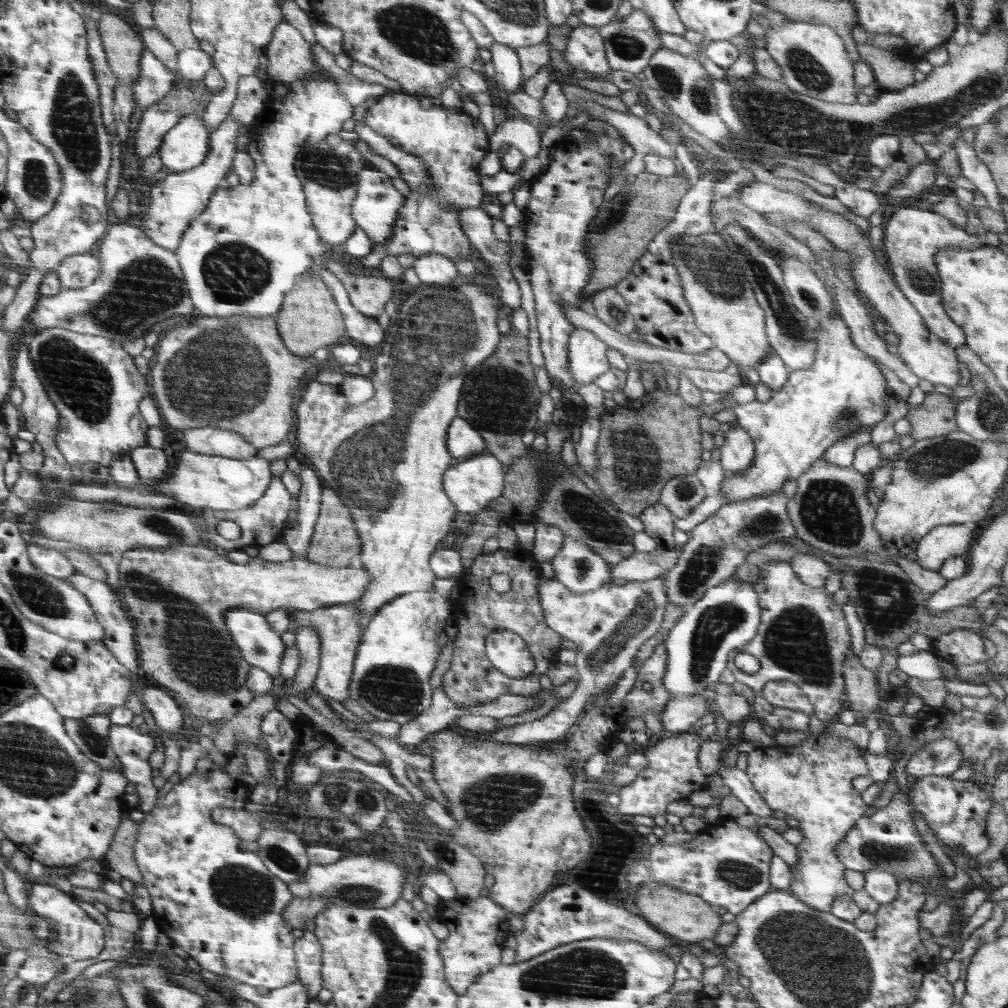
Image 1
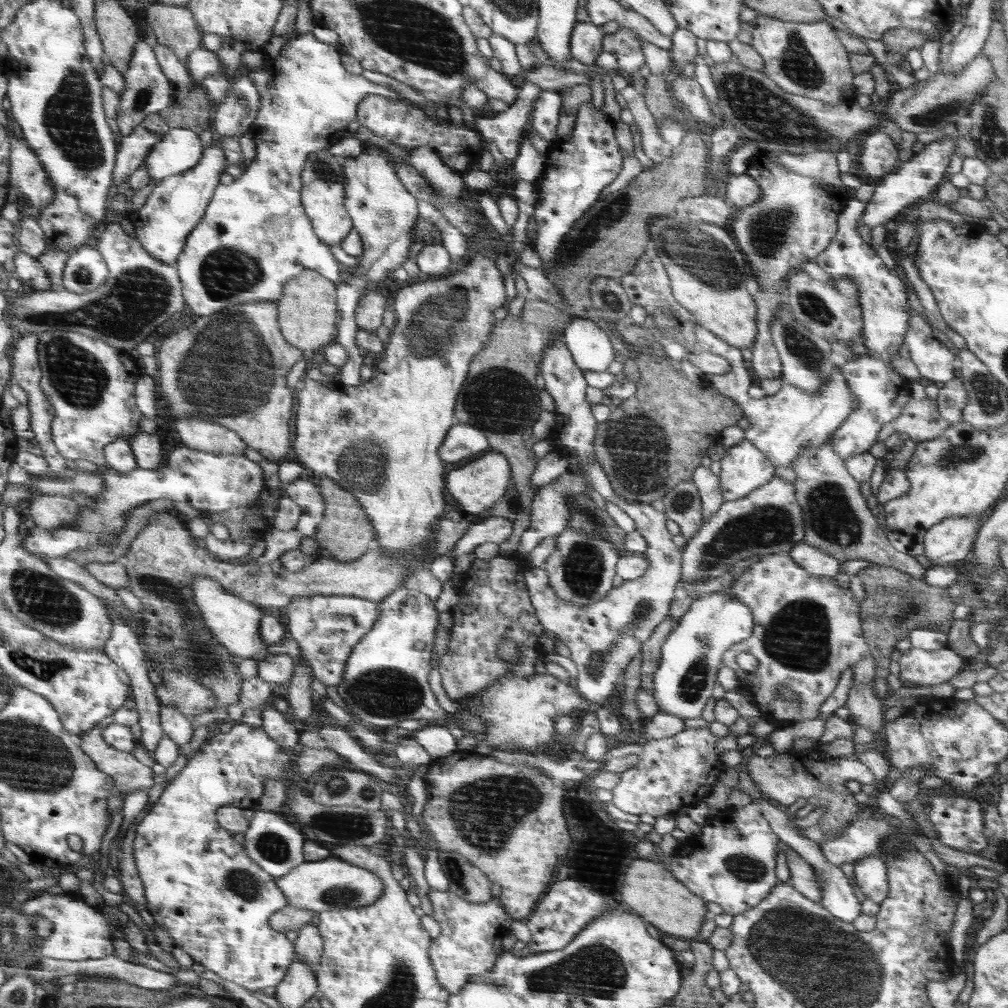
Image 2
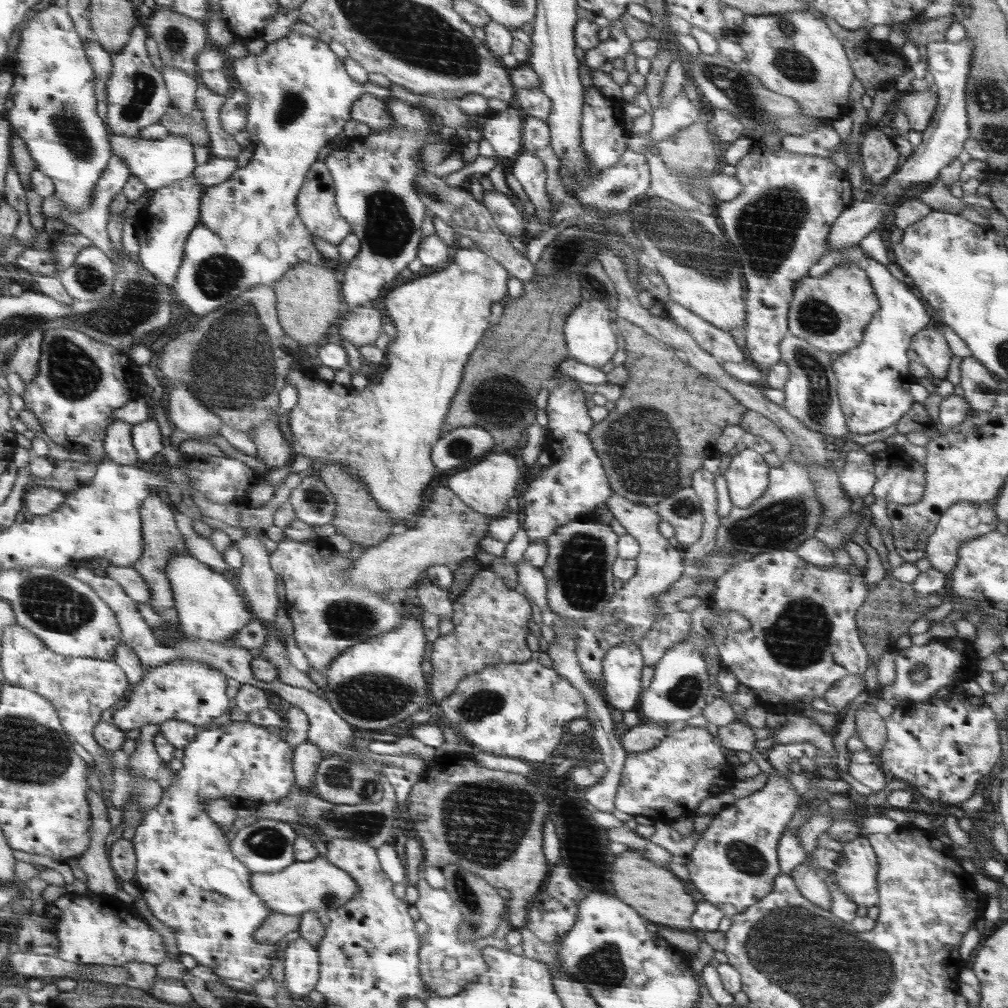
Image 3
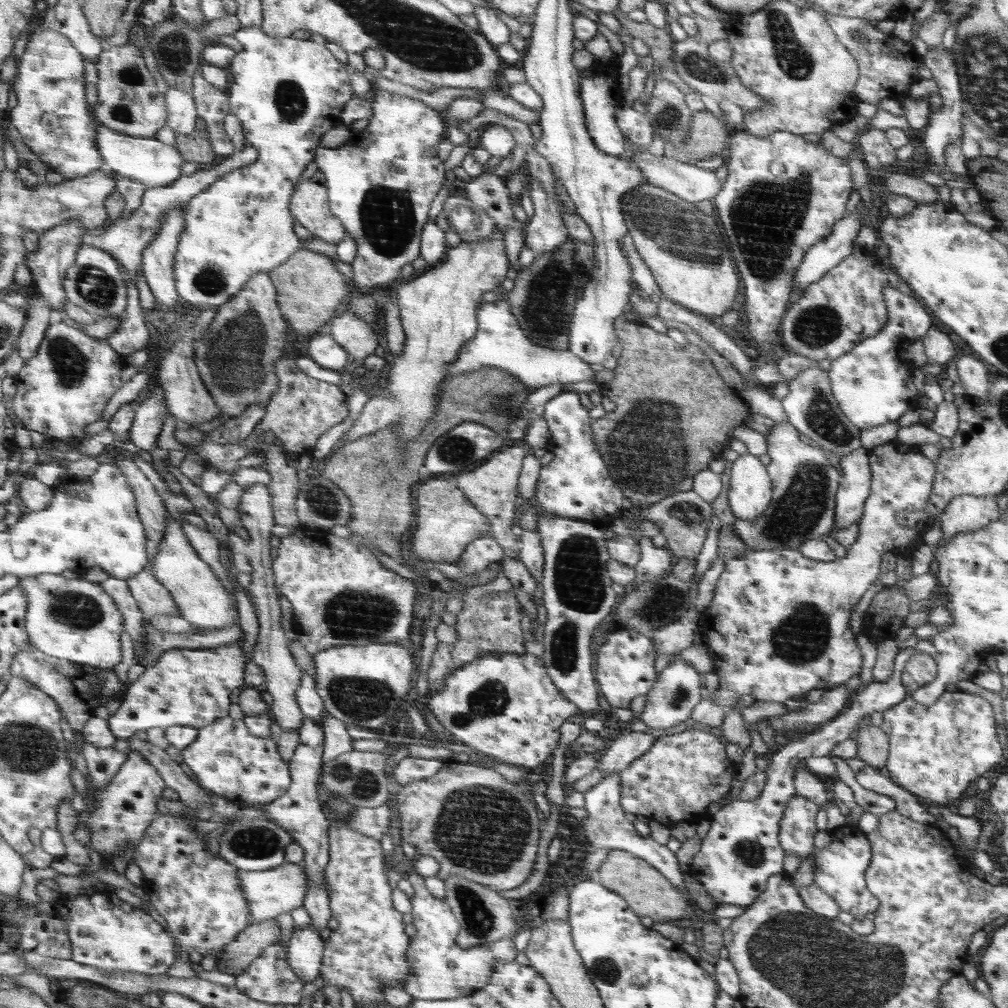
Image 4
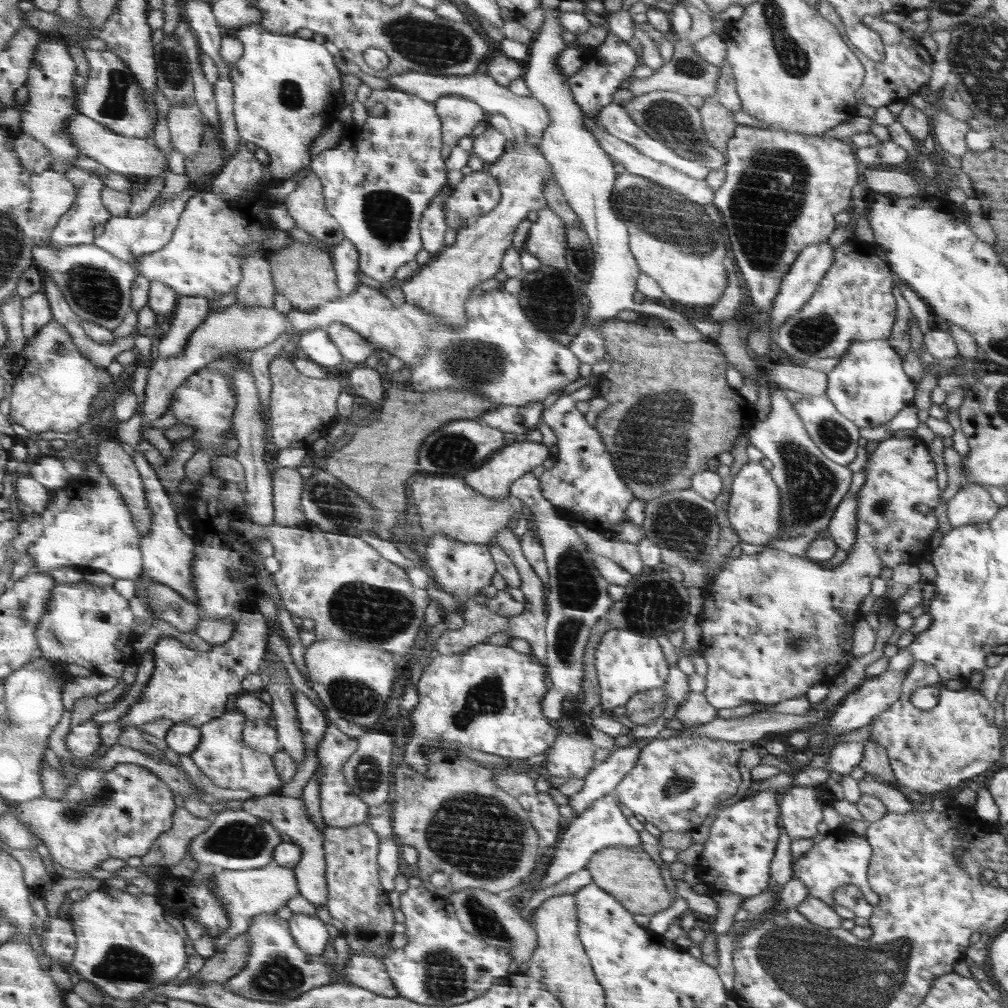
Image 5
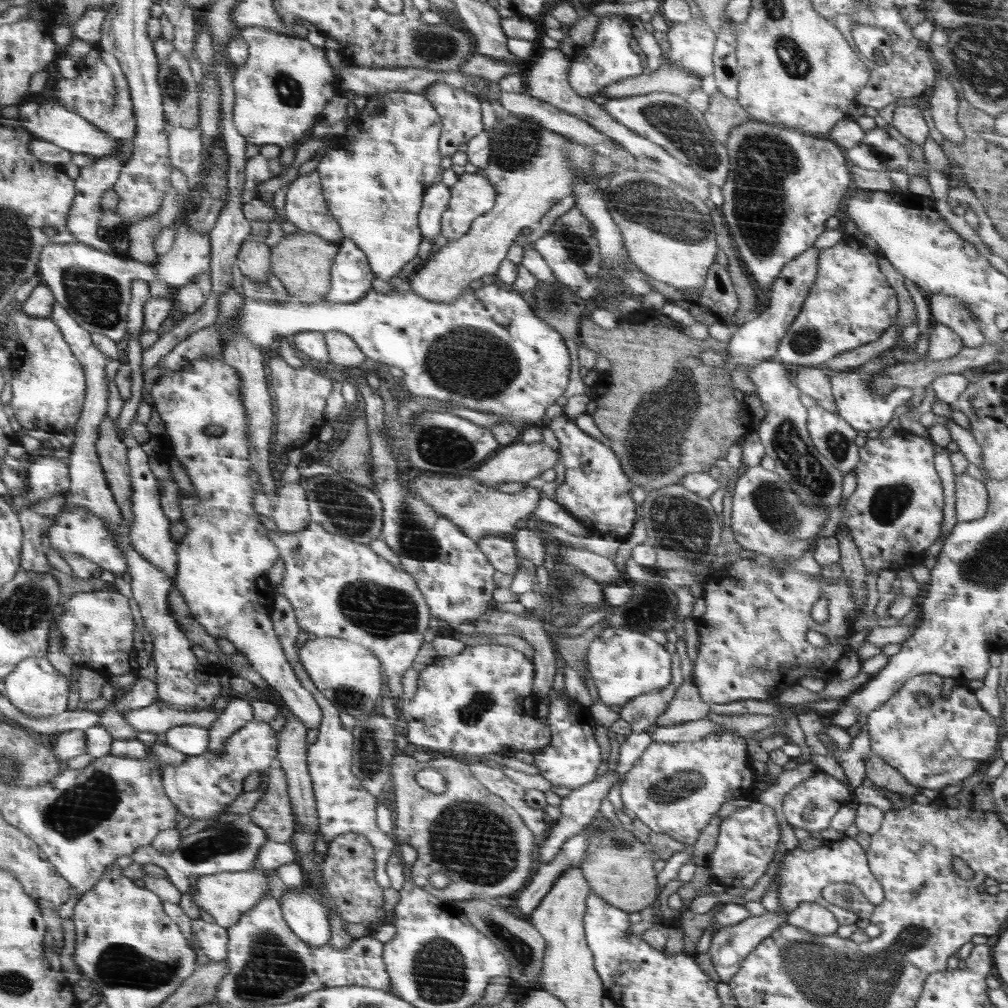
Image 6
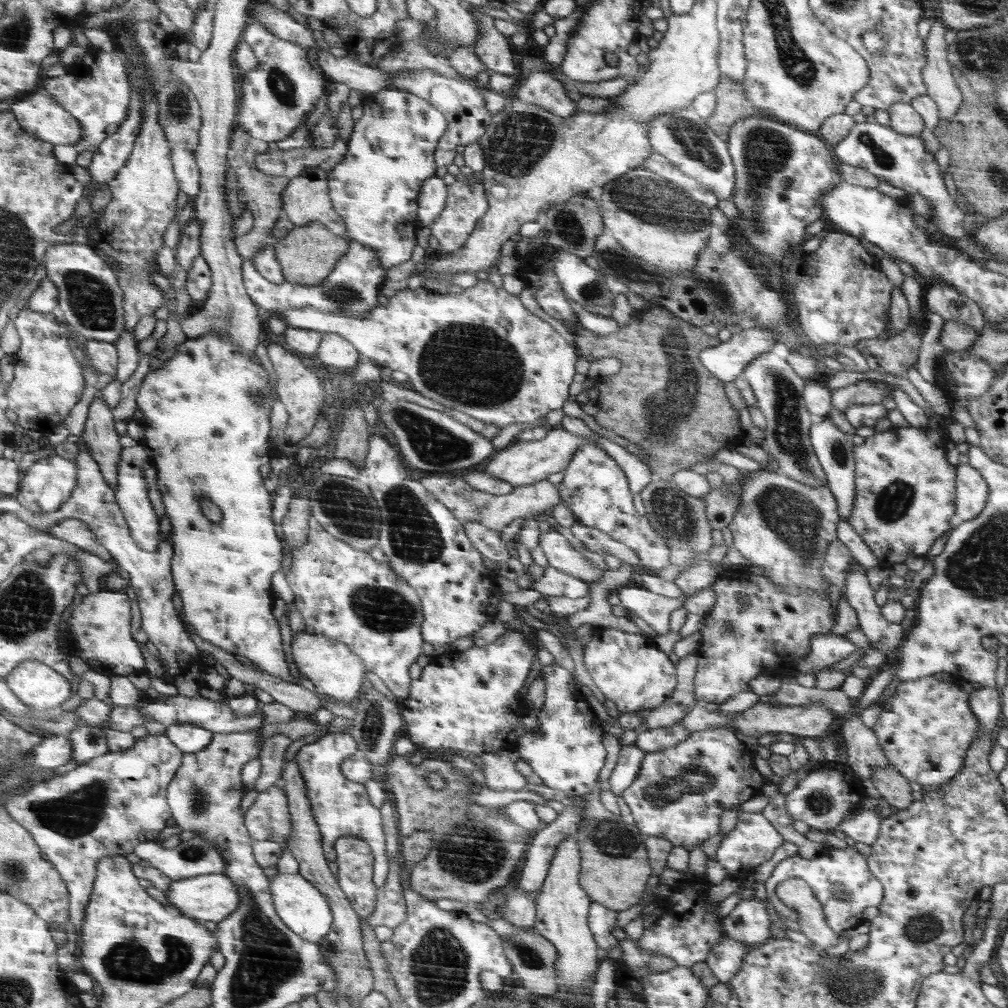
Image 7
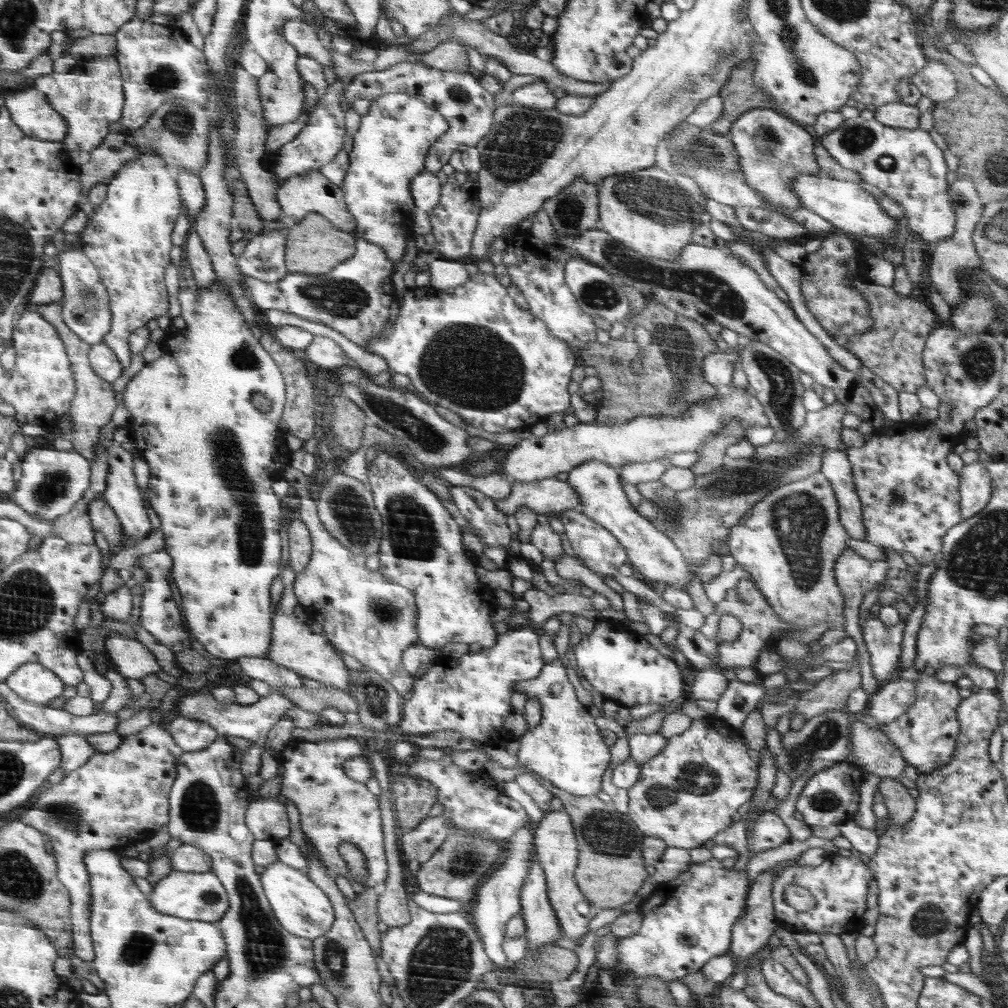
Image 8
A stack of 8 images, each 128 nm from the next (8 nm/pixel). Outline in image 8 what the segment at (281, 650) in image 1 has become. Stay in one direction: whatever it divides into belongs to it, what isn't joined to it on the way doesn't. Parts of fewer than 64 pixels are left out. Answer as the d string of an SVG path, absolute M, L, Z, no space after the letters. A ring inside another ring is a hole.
M115 441L106 449L109 454L111 472L108 478L108 488L104 494L105 499L122 519L126 534L141 541L146 540L152 536L154 530L152 530L152 520L148 514L149 500L142 495L142 488L138 486L138 480L134 474L134 451L125 450L120 443Z

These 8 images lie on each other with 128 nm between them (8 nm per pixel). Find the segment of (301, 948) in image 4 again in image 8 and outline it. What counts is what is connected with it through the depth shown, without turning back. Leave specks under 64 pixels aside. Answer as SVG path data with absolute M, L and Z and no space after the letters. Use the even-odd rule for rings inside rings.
M279 860L265 868L261 875L261 884L278 923L291 934L312 941L329 932L335 920L332 904L328 896L312 883L308 875Z

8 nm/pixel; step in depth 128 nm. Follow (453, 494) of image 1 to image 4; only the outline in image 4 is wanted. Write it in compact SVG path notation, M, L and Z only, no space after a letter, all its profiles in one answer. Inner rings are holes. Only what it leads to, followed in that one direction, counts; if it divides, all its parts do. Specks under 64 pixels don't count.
M523 442L509 443L504 447L504 452L490 458L478 469L458 476L457 486L470 498L474 506L478 506L490 520L490 535L502 544L505 556L513 561L521 561L521 552L518 552L518 540L512 534L512 522L514 522L514 510L516 510L516 498L519 494L516 486L516 476L520 474L520 468L524 468L525 456L530 448Z

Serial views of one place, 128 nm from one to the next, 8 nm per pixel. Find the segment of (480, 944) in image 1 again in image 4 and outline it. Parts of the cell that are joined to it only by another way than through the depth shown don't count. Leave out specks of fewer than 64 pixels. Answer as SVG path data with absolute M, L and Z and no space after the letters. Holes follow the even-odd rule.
M412 874L405 879L414 887L410 903L412 903L412 923L416 928L416 934L414 942L410 942L410 954L406 954L405 958L406 962L410 962L409 979L406 979L401 987L414 999L448 1000L470 996L487 985L491 974L495 972L495 961L506 962L516 959L517 949L510 937L498 943L461 947L457 942L460 924L457 923L449 904L428 890L423 876Z

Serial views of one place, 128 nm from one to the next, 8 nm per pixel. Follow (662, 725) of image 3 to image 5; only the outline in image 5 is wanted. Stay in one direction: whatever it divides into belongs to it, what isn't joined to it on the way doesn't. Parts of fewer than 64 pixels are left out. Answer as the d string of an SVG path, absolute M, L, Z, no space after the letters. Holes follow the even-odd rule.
M640 743L616 749L602 764L595 766L587 775L580 792L569 797L568 806L582 814L593 802L614 792L623 776L635 765L640 754Z

